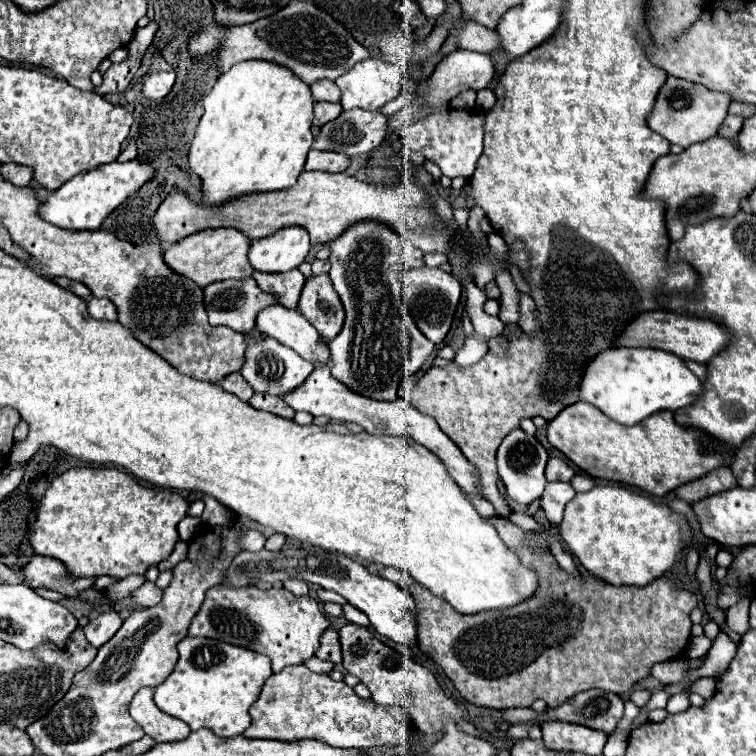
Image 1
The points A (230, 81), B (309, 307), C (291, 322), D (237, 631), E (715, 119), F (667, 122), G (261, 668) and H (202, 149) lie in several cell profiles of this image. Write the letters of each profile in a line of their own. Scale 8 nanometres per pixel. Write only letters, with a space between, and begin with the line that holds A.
A H
B
C
D
E F
G

